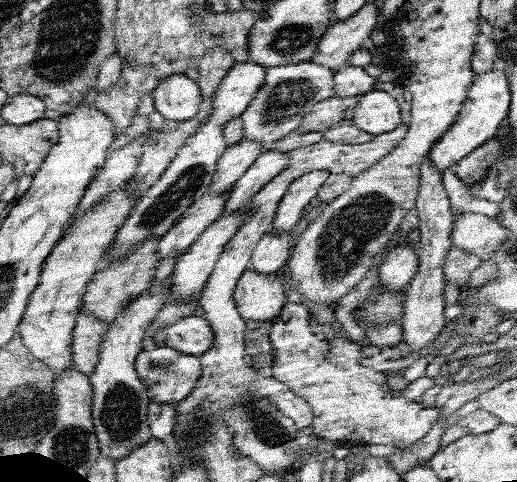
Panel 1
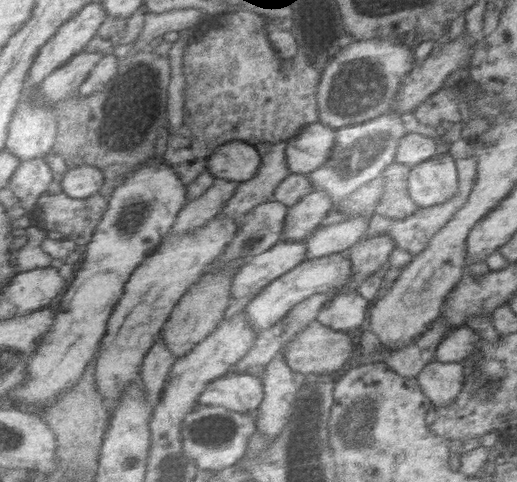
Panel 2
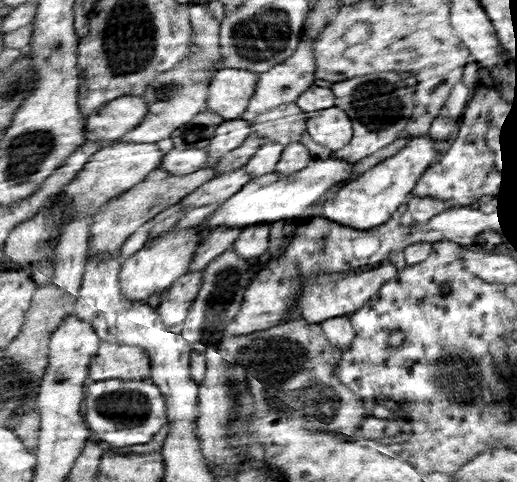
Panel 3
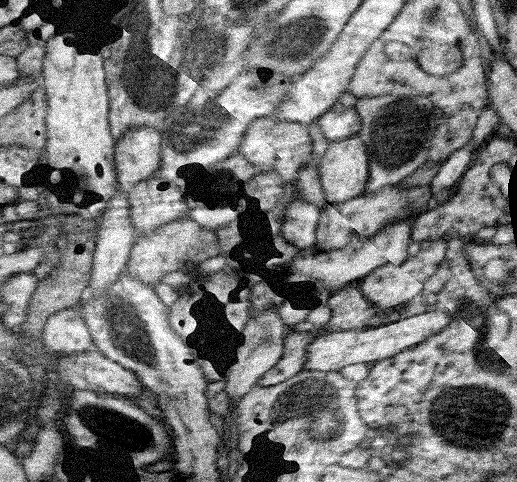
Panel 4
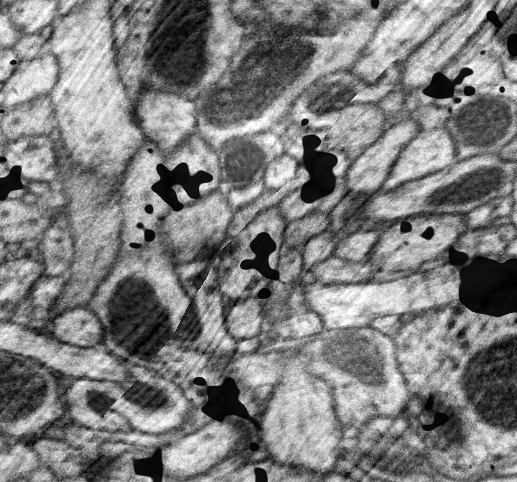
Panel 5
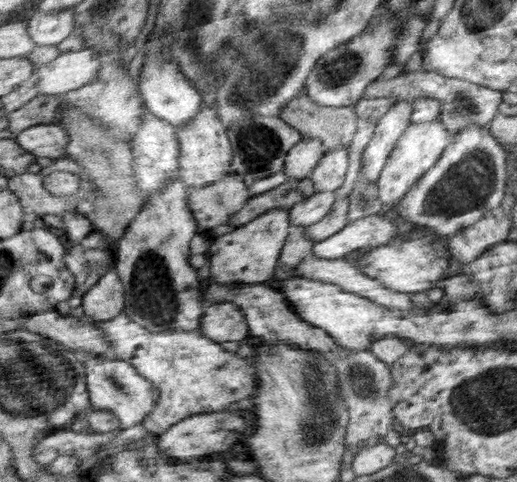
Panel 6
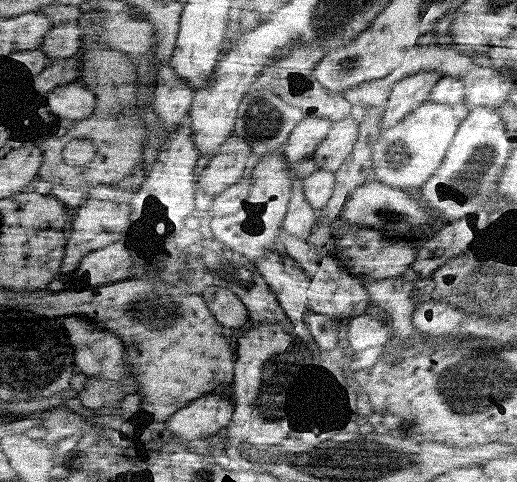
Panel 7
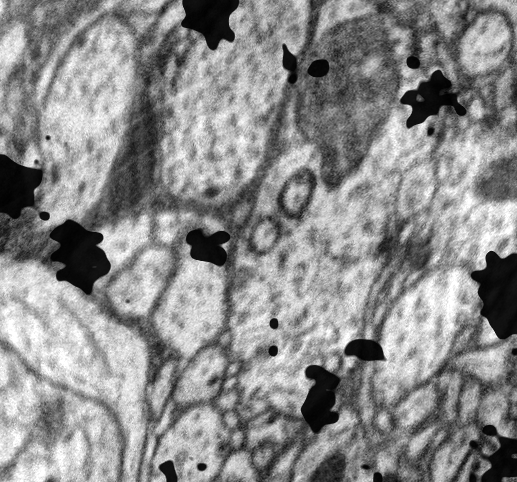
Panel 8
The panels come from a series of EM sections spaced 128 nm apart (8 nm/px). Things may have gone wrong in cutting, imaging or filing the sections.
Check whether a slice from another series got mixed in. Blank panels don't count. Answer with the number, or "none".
8

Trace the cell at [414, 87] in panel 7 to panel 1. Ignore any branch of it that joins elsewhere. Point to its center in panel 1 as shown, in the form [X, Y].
[290, 213]

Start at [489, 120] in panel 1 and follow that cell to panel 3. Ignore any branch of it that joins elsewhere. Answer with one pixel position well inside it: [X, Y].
[365, 203]

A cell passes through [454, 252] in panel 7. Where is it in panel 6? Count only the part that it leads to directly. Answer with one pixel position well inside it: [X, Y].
[463, 247]

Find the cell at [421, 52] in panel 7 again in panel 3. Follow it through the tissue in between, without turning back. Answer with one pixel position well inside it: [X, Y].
[377, 102]

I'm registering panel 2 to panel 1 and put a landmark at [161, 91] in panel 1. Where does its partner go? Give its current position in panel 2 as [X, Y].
[228, 159]

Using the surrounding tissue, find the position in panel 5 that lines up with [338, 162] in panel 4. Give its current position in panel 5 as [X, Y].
[413, 150]

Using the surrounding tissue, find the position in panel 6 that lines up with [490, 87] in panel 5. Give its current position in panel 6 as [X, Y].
[464, 73]

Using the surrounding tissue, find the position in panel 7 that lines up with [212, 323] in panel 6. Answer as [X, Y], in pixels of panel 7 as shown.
[221, 305]

